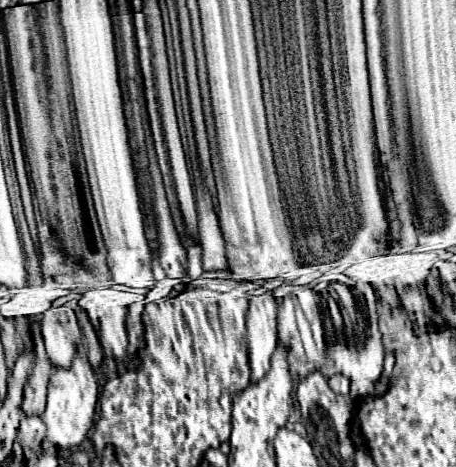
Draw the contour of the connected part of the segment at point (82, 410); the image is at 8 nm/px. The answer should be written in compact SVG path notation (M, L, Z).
M76 356L69 371L57 369L49 379L47 391L47 409L41 419L47 425L47 439L59 447L69 449L83 443L91 425L94 424L95 407L97 407L99 385L97 378L87 358Z

